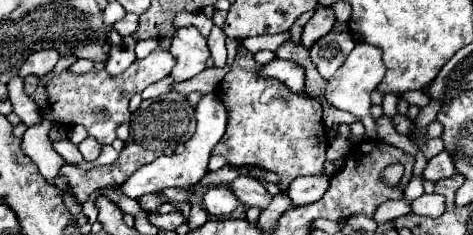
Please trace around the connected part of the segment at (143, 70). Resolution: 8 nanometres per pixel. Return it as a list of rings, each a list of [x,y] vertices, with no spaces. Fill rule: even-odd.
[[[154,50],[144,60],[134,60],[132,66],[120,74],[120,76],[108,76],[104,70],[96,72],[90,70],[88,74],[76,76],[64,70],[60,76],[56,76],[48,84],[48,102],[52,108],[54,118],[62,126],[76,126],[82,124],[92,138],[96,138],[100,144],[112,144],[116,140],[116,128],[130,120],[128,102],[132,94],[142,92],[146,86],[158,82],[160,78],[166,78],[170,70],[174,68],[174,56],[170,52]]]

